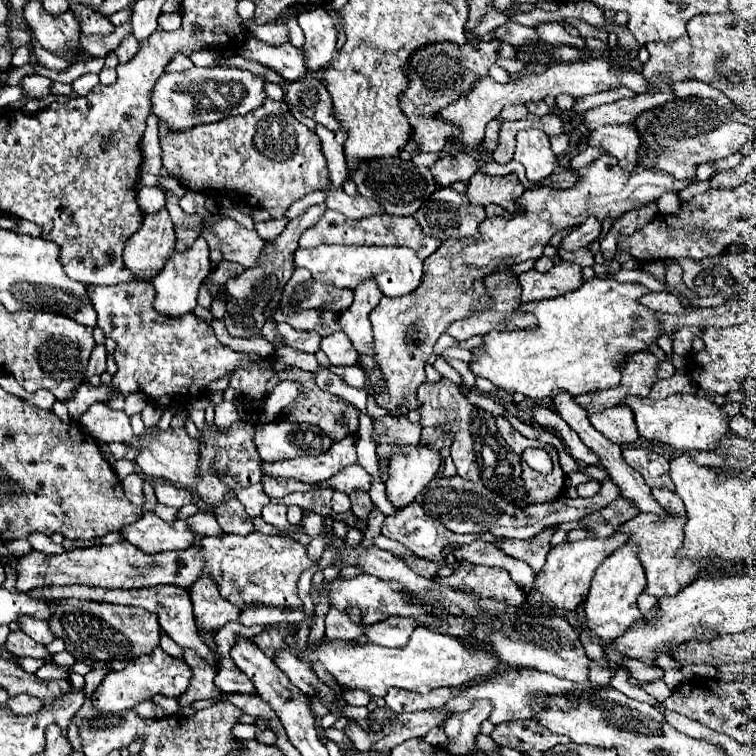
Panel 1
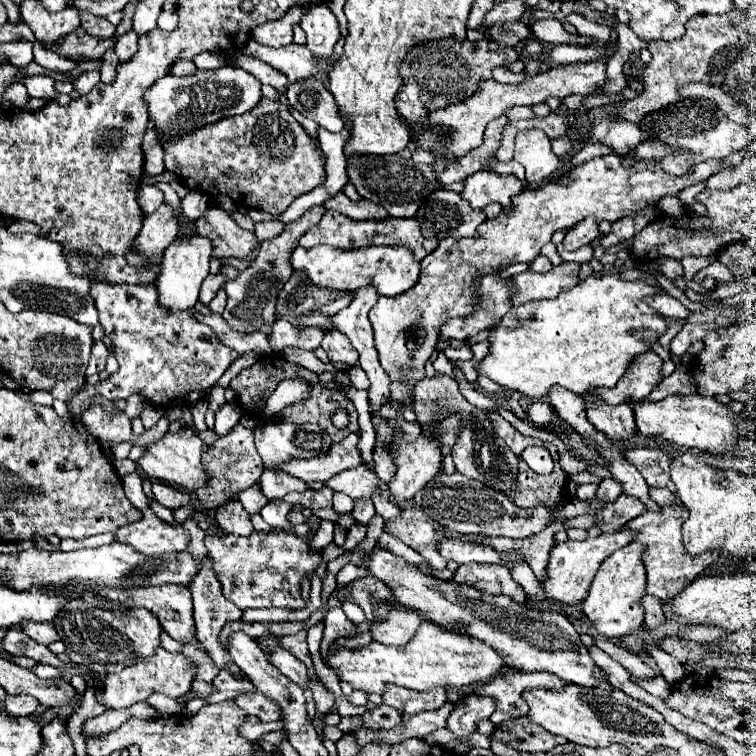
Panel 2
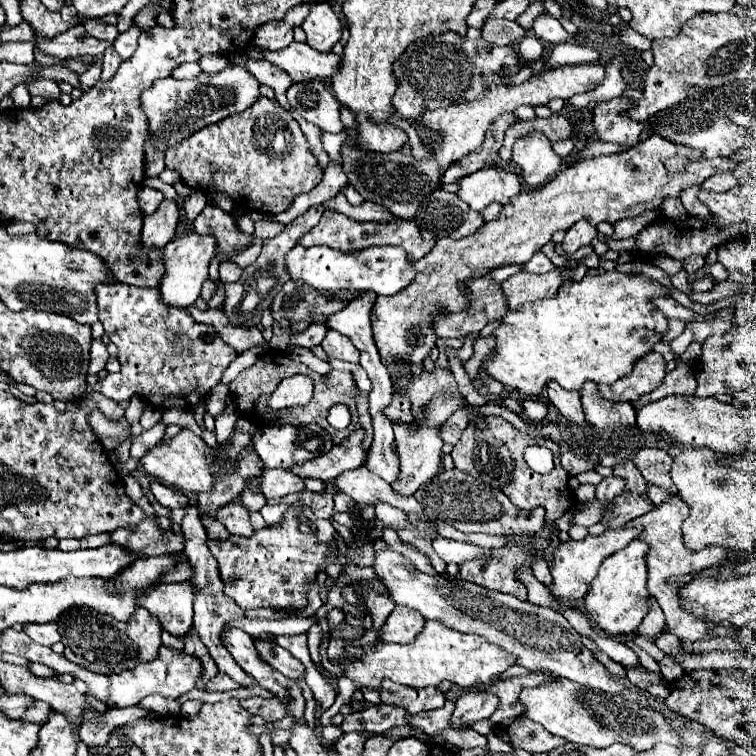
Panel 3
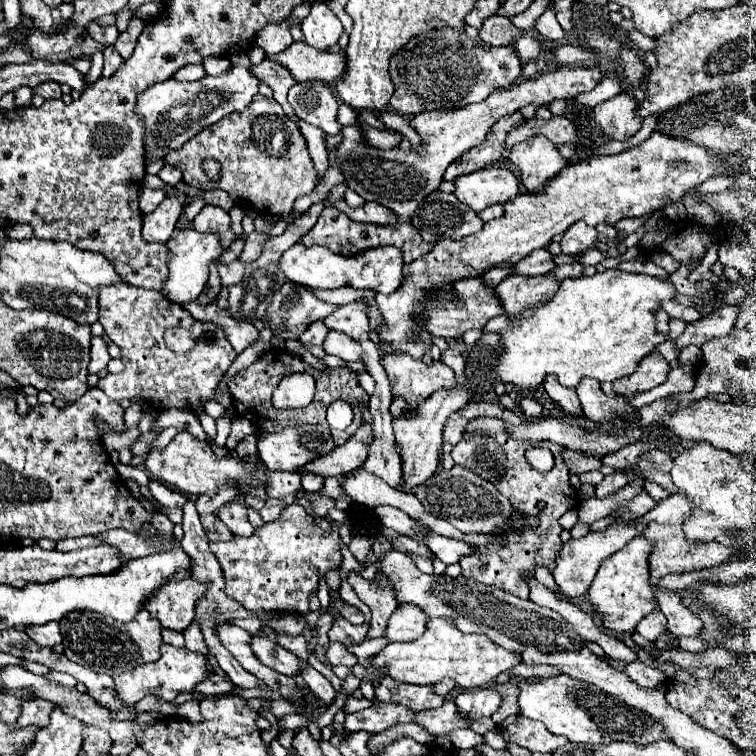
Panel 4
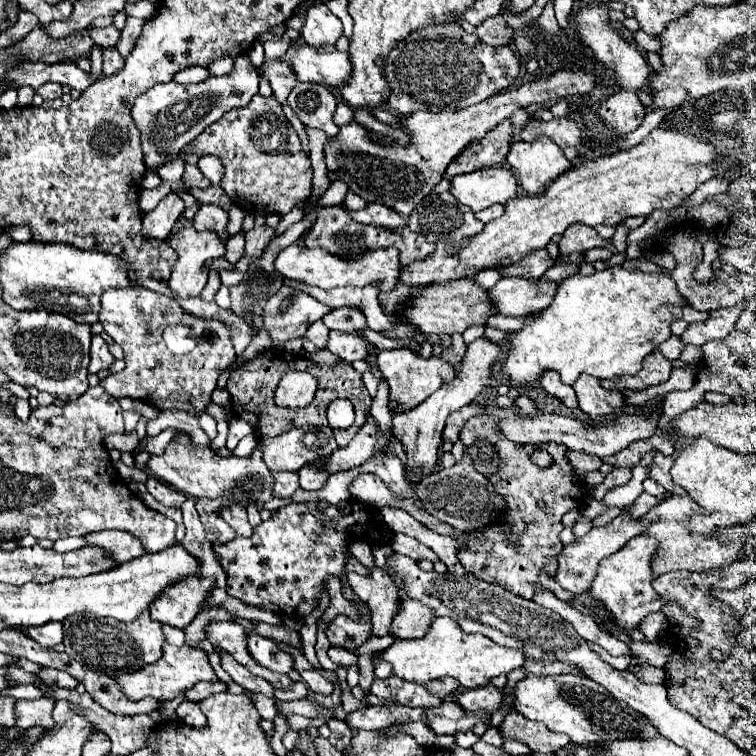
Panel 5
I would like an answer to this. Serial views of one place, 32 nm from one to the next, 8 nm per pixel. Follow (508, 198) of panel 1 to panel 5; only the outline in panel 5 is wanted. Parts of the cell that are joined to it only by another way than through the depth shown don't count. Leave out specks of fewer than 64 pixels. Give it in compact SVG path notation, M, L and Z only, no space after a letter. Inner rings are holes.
M482 168L460 174L450 180L450 192L472 212L480 212L492 204L506 204L516 196L516 176L506 168Z

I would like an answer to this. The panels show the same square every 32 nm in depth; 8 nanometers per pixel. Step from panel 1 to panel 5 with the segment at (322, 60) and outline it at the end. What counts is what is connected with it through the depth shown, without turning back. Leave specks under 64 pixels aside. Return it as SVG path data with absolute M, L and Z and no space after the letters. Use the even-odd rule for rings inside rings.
M324 2L310 6L302 28L302 38L306 40L306 44L314 48L336 44L340 36L342 36L342 22L338 20L338 16L334 16Z

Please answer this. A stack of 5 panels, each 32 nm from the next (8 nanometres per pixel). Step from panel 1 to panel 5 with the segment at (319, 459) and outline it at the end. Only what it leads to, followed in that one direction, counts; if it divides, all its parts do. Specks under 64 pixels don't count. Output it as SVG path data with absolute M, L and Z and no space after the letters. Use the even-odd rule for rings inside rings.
M368 418L366 424L364 424L364 428L360 428L356 432L356 436L344 448L336 448L332 452L332 456L324 462L324 470L328 474L336 474L336 472L352 470L352 468L364 464L368 458L372 458L374 446L378 442L386 442L386 440L378 438L376 420Z

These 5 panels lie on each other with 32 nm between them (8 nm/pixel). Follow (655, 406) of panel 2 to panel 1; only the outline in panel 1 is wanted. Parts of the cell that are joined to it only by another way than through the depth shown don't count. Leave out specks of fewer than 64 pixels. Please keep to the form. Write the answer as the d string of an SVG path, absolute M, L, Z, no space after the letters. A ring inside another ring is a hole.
M672 394L664 400L628 396L622 400L622 404L634 412L636 426L642 428L642 438L662 442L678 450L714 450L716 442L720 442L720 438L730 430L730 418L724 414L724 410L694 394Z

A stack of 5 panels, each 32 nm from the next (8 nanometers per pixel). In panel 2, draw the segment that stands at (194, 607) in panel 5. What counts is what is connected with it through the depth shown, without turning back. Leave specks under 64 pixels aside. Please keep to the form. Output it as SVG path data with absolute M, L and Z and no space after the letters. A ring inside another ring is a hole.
M164 584L164 586L148 586L148 588L132 588L132 590L120 590L120 588L102 588L98 592L100 596L104 594L108 600L120 602L124 606L140 606L150 610L158 620L160 626L166 634L170 634L174 640L178 640L180 644L200 644L196 638L196 626L194 626L194 618L192 618L192 594L188 588L180 588L178 584Z

